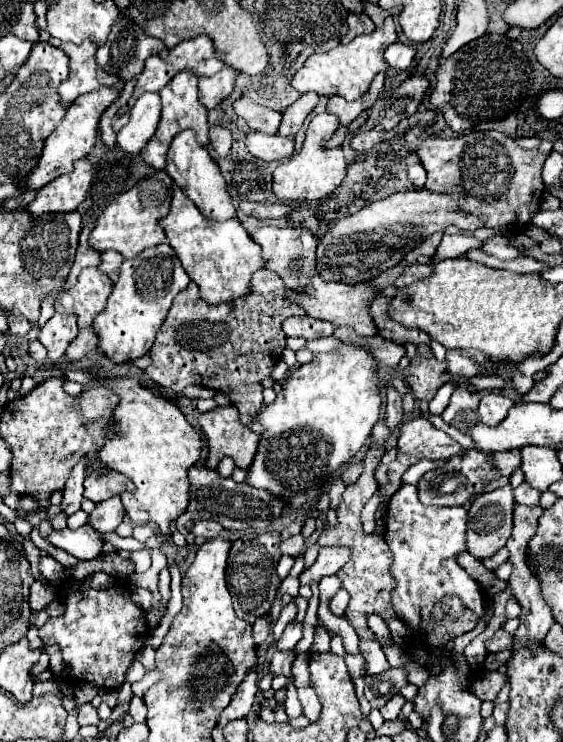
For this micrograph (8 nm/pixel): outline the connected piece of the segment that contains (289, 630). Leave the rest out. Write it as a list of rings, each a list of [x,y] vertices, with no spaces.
[[[288,623],[288,627],[284,629],[284,633],[282,633],[282,637],[278,639],[278,649],[280,651],[290,651],[290,649],[294,649],[294,645],[298,643],[302,639],[302,627],[298,625],[298,623]]]

